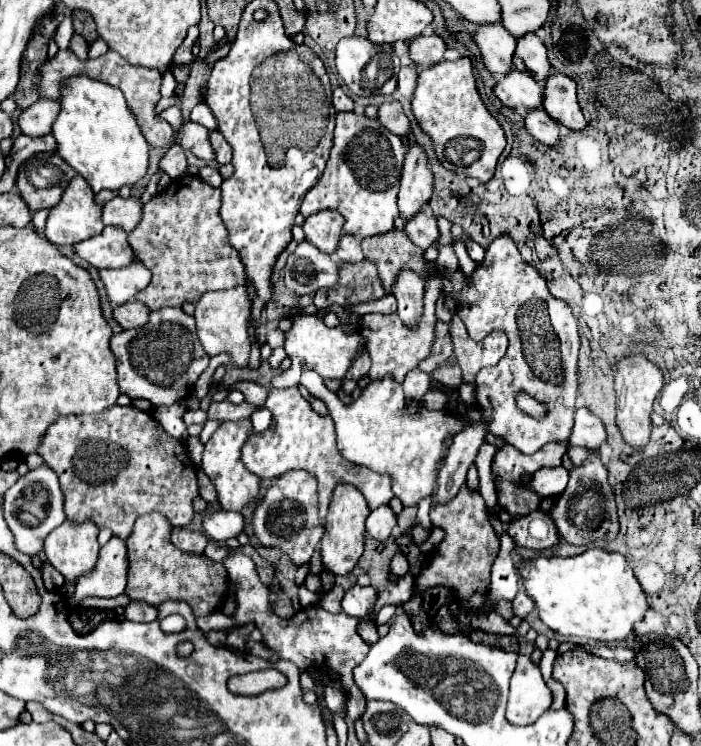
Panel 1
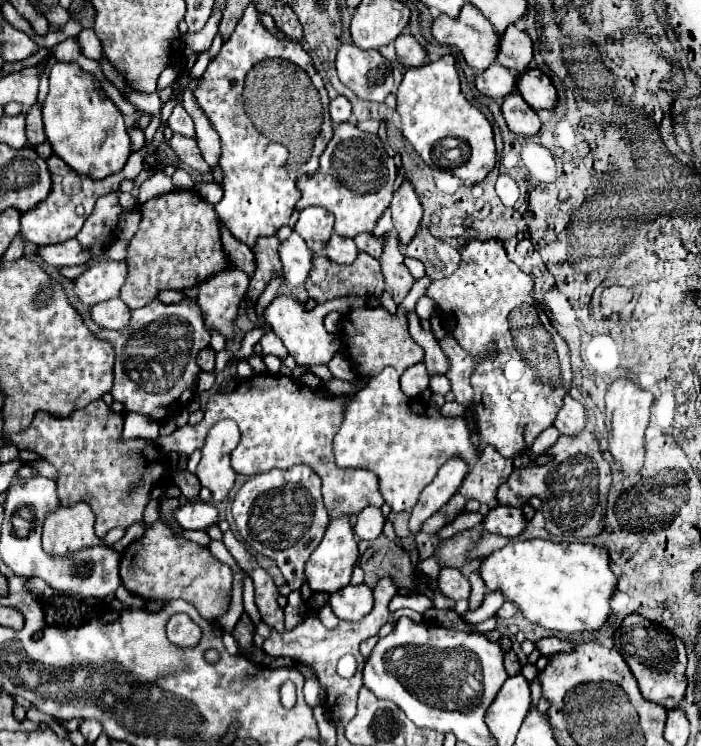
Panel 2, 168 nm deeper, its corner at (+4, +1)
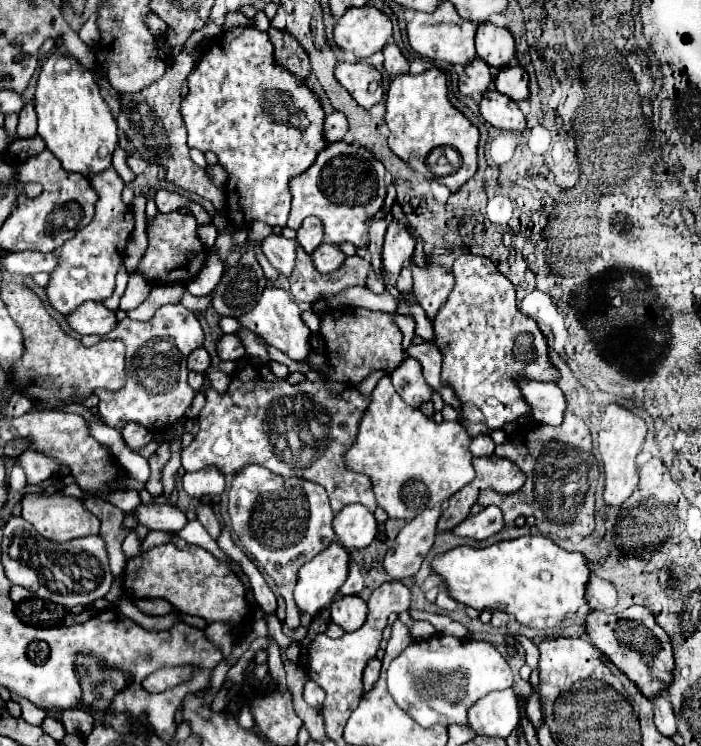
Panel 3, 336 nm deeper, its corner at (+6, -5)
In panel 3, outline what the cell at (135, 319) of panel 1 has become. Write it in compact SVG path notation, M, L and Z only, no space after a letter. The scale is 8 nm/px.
M100 302L80 304L66 316L66 320L68 320L68 326L78 334L100 334L100 336L110 332L118 322L114 312Z

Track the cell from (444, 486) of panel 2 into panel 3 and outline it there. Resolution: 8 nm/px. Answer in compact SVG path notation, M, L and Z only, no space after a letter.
M426 508L398 532L392 548L384 556L384 572L392 580L412 578L418 572L434 544L440 512L440 508Z

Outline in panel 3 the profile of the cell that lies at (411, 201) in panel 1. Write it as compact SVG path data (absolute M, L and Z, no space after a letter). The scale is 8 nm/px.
M394 220L388 226L384 246L382 246L382 270L386 274L400 274L404 264L414 254L414 244L416 242L412 234L398 220Z

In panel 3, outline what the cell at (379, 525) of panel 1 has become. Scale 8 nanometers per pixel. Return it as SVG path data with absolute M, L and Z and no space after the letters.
M348 504L334 514L334 534L346 550L366 548L376 536L376 520L362 504Z

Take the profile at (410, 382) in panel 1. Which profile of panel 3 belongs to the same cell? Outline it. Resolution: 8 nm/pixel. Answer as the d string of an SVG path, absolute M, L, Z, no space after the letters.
M408 356L396 370L392 370L390 378L392 378L396 392L406 404L418 408L422 402L430 400L432 388L426 384L422 376L422 366L418 360Z

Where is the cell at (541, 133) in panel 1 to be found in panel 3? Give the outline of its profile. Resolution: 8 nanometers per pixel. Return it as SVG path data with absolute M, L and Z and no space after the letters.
M490 86L478 104L482 118L492 124L494 128L508 130L508 132L524 132L526 118L518 110L516 102L508 96L502 96L494 86Z

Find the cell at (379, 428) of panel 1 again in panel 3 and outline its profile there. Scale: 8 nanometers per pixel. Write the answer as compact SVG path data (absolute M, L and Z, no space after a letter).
M384 376L372 392L372 402L360 422L356 444L346 452L346 464L350 464L350 470L354 470L354 472L362 472L362 474L370 476L374 494L376 494L376 502L390 518L412 520L422 512L422 508L440 506L452 494L456 494L460 488L464 488L466 484L470 484L474 480L472 454L468 450L470 440L472 438L468 436L468 432L462 424L458 424L458 422L436 424L432 418L426 418L420 410L410 408L394 392L390 378Z

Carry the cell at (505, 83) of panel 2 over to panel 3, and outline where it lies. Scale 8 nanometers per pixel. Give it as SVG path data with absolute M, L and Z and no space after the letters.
M478 56L464 66L464 74L460 74L458 88L464 96L482 94L492 84L494 76L490 72L490 66L486 66L484 60L478 60Z

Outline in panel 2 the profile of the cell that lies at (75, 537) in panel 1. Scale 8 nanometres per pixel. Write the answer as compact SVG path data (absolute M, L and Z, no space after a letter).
M78 502L72 508L58 508L48 514L42 532L42 548L50 556L70 556L84 548L100 544L94 534L94 514L88 504Z

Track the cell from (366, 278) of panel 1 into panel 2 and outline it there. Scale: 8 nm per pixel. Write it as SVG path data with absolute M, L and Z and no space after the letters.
M358 254L358 258L350 264L336 264L326 256L314 256L312 274L308 276L308 282L304 284L310 298L316 302L328 302L342 296L380 296L384 292L384 276L380 270L380 262L368 254Z

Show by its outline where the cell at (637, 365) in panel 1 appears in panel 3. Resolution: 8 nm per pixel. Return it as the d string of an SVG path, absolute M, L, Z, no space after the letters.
M620 404L606 406L602 414L600 434L598 434L598 450L602 456L604 466L604 502L610 508L622 506L634 488L638 486L638 470L636 470L636 454L644 442L646 436L646 422L638 416L634 416L628 408Z

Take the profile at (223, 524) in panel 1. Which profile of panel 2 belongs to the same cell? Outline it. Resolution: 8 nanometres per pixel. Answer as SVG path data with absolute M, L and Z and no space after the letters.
M186 502L174 512L174 518L184 530L208 530L210 526L218 524L218 510L206 502Z

